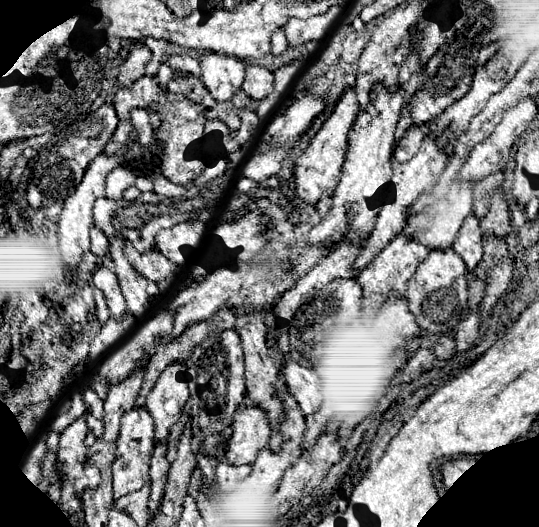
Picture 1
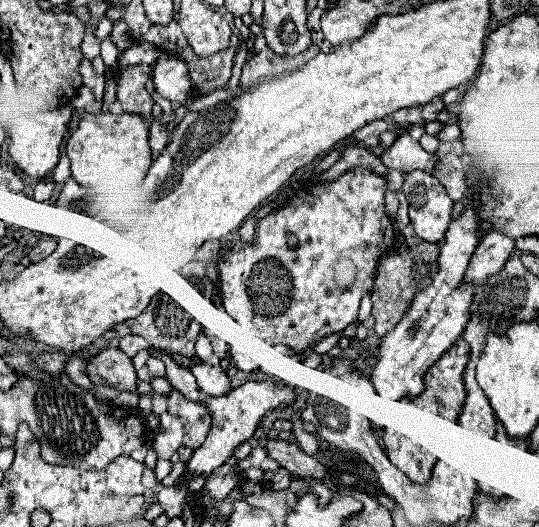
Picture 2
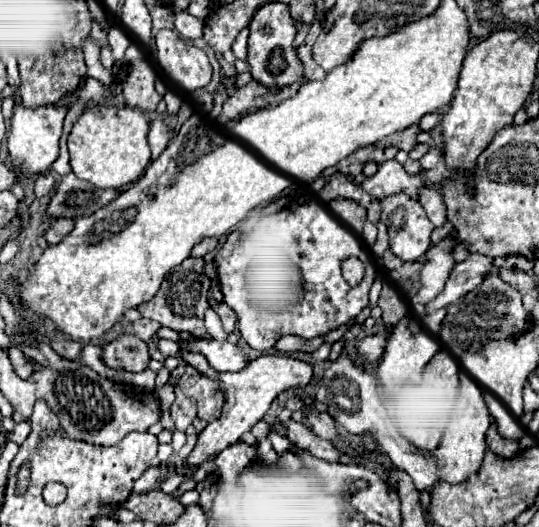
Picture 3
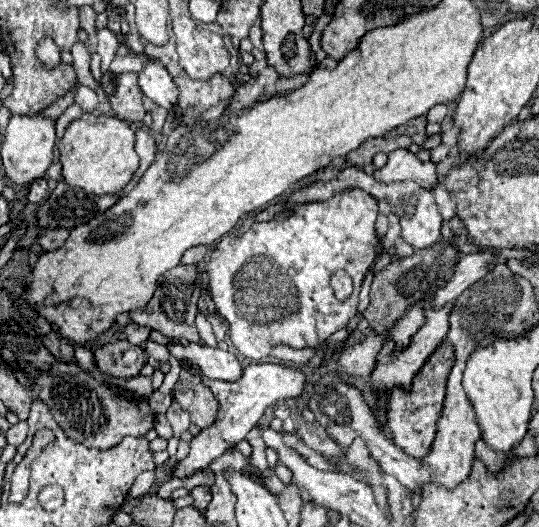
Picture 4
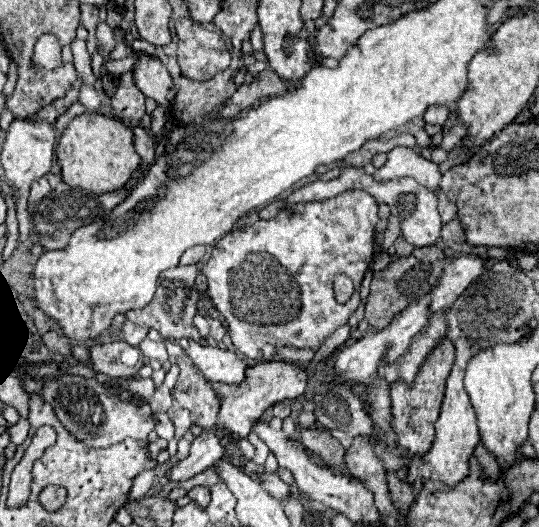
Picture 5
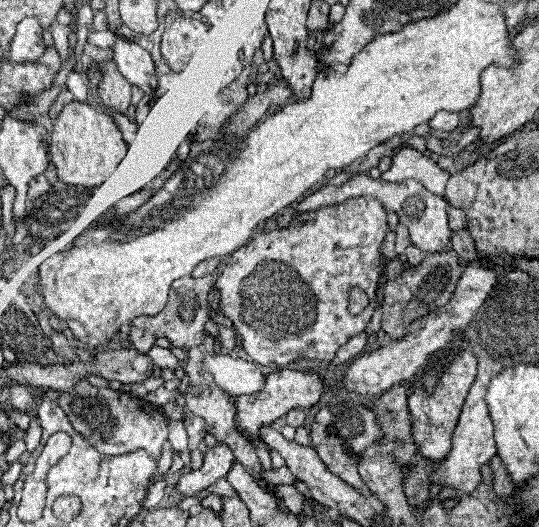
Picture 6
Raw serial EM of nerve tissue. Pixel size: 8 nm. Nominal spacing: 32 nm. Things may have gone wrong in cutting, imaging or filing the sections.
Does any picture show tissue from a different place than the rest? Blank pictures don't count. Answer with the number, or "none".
1

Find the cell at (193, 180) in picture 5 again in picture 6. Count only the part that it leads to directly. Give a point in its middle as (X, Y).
(227, 188)

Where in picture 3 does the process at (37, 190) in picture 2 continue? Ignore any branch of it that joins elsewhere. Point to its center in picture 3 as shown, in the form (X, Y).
(45, 185)

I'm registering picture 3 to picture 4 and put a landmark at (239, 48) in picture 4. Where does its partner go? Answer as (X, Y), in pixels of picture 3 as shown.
(223, 63)

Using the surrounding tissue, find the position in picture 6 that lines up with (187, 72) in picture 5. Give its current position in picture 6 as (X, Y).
(172, 61)

